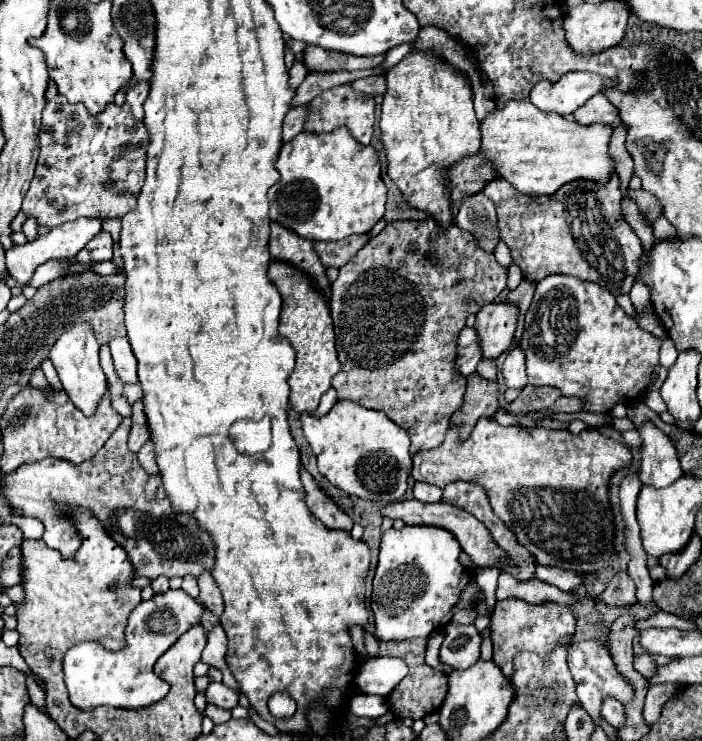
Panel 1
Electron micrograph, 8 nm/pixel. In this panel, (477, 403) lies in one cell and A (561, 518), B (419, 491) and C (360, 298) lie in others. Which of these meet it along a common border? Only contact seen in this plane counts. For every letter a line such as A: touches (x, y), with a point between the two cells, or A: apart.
A: touches (472, 427)
B: apart
C: touches (462, 403)

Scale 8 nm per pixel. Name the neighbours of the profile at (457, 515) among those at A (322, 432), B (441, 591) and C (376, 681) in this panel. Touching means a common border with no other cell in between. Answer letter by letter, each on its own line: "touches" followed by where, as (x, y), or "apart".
A: touches (391, 501)
B: touches (442, 528)
C: apart

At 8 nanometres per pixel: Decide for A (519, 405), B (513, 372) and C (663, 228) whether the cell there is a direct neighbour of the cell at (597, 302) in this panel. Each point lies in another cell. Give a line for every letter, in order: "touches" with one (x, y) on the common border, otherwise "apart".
A: touches (547, 385)
B: touches (525, 363)
C: apart

